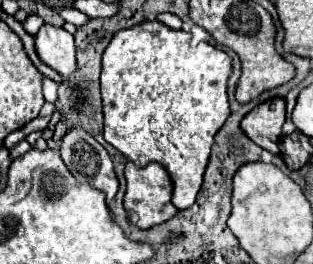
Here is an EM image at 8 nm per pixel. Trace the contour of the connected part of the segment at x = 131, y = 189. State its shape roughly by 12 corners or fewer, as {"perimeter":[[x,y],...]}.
{"perimeter":[[158,163],[124,167],[130,225],[176,215],[172,181]]}

